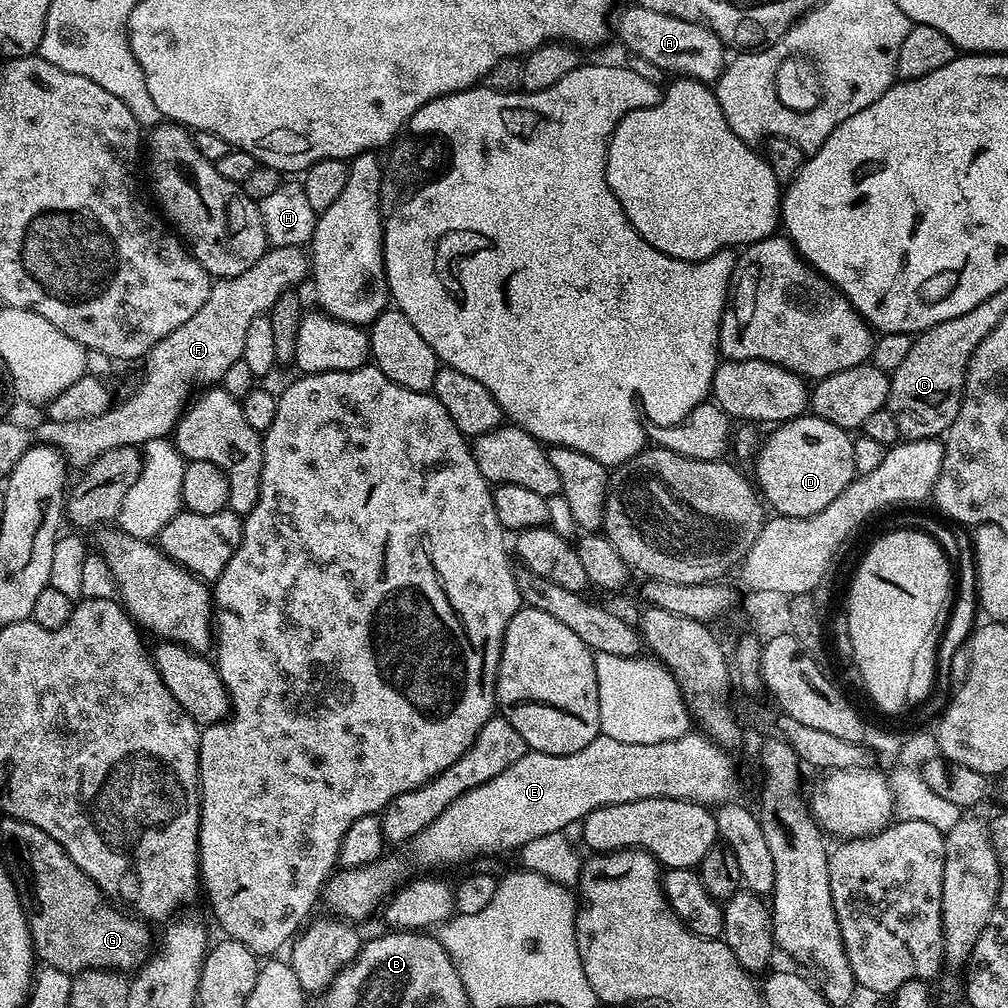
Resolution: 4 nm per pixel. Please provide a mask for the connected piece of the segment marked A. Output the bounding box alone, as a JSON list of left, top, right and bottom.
[614,6,726,82]

